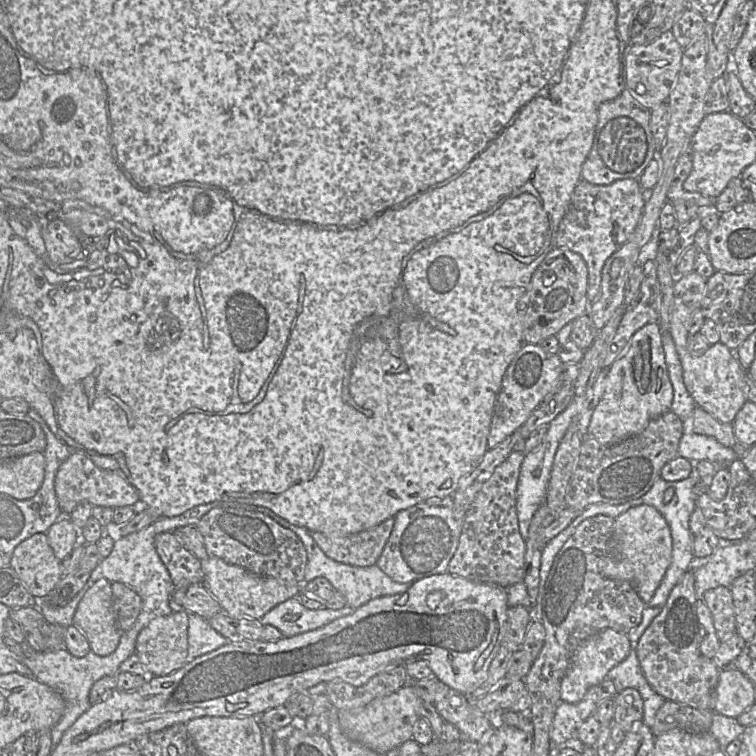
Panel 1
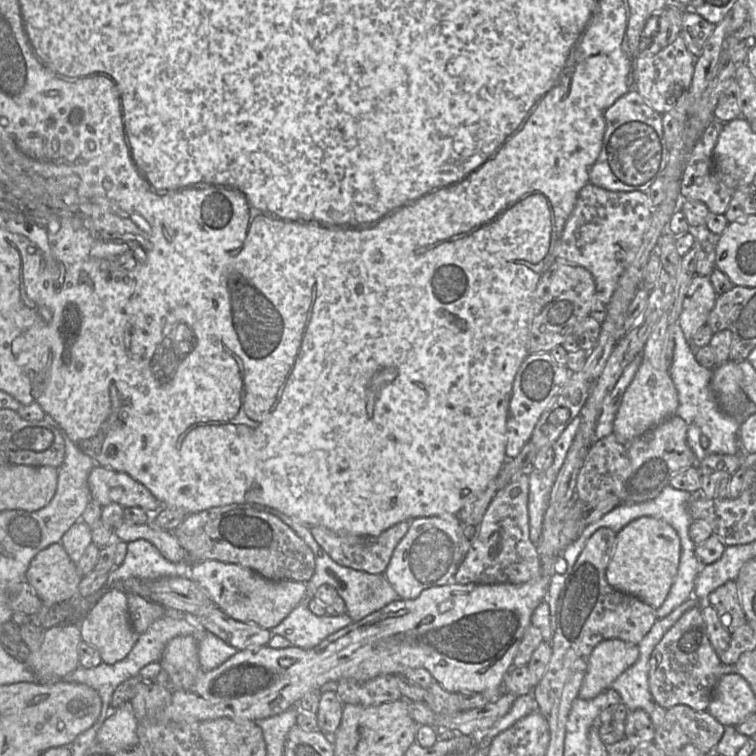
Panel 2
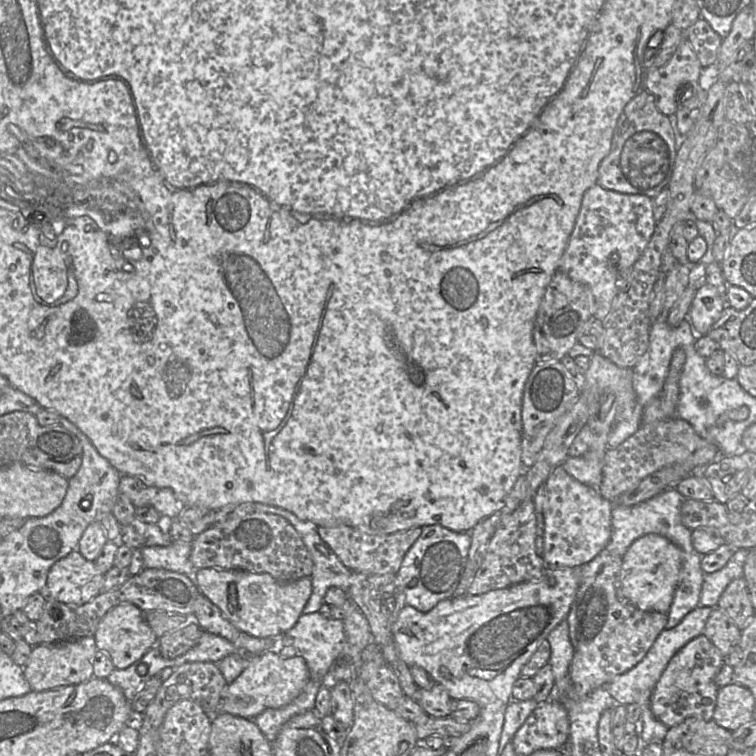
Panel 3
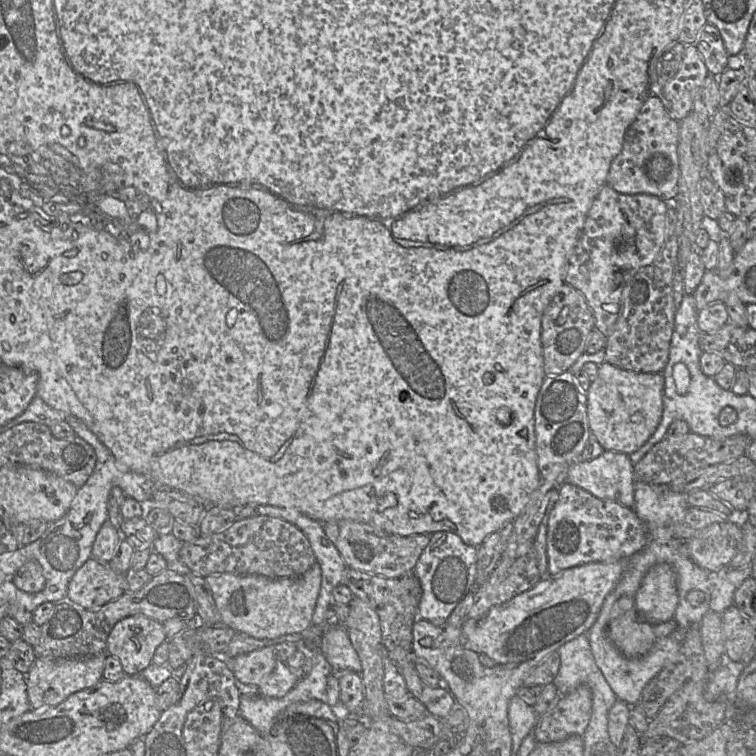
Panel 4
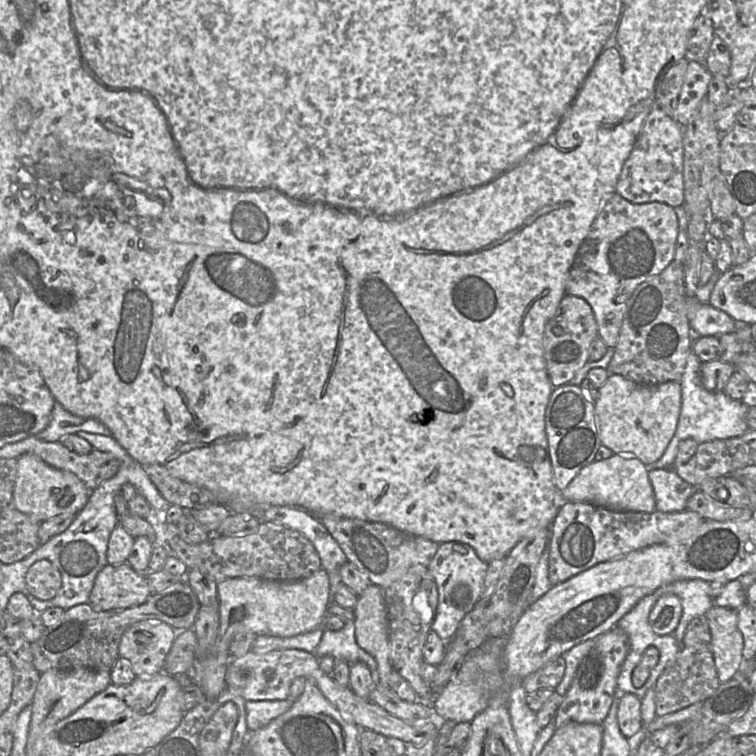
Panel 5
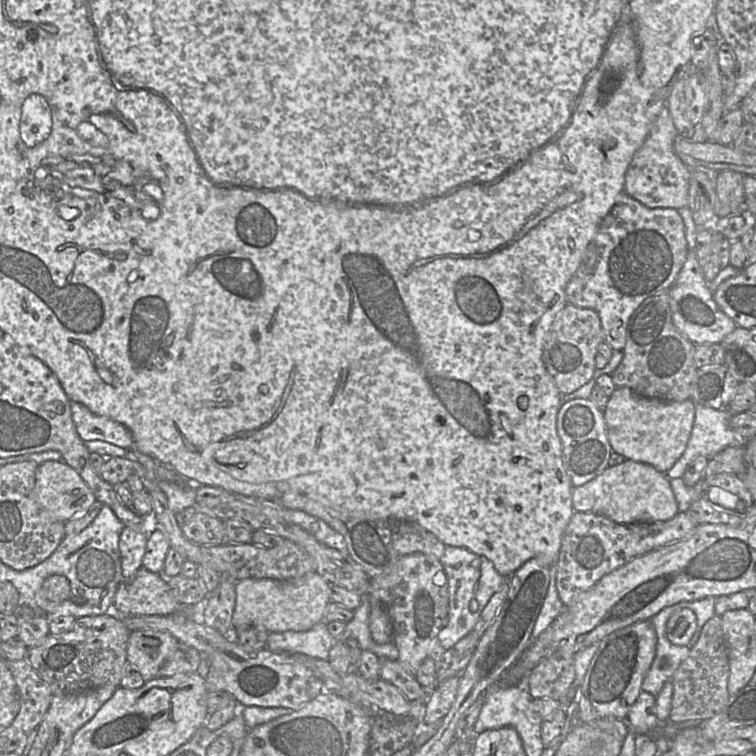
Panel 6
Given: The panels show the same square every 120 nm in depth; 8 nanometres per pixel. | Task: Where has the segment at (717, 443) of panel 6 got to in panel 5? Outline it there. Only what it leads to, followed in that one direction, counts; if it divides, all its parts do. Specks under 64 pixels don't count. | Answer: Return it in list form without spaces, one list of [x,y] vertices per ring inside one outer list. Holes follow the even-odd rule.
[[[691,351],[686,360],[681,381],[681,411],[675,435],[665,450],[664,455],[649,467],[649,469],[672,469],[674,466],[679,442],[692,439],[697,444],[714,440],[726,440],[744,435],[748,430],[746,415],[750,410],[741,401],[730,399],[723,392],[711,393],[705,390],[700,379],[701,362]]]

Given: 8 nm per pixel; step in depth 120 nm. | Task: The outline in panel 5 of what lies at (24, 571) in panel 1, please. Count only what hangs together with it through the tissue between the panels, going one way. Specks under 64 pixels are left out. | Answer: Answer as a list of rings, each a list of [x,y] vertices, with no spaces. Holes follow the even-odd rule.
[[[127,562],[108,564],[97,574],[88,604],[95,611],[126,609],[143,604],[151,595],[146,574],[136,572]]]

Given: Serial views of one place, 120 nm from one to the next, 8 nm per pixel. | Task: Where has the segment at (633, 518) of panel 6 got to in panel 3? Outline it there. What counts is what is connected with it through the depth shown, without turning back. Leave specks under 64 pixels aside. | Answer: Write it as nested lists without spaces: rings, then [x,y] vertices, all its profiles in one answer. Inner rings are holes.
[[[588,450],[581,457],[568,457],[563,466],[573,478],[598,490],[602,481],[604,457],[605,452]]]

